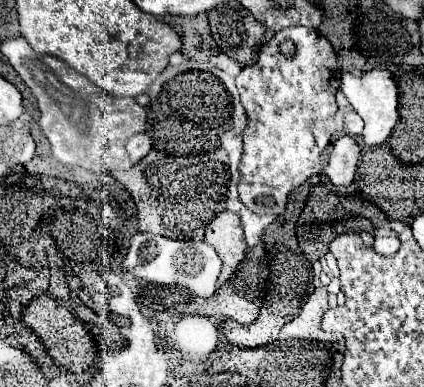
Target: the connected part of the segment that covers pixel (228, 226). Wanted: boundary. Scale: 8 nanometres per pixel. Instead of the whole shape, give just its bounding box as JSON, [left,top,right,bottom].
[204,210,246,272]

